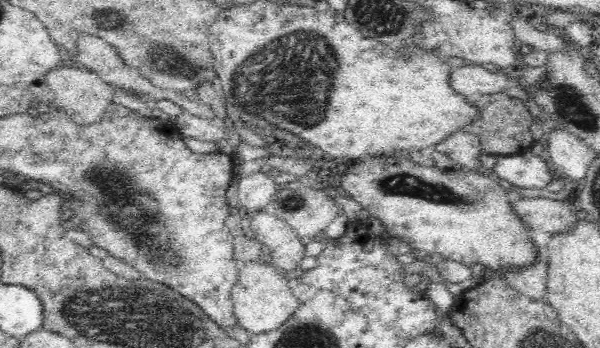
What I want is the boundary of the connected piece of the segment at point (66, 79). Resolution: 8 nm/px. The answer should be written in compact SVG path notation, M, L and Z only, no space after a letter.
M58 67L52 69L46 75L46 81L50 85L50 89L56 93L54 101L58 103L58 109L66 111L70 115L70 119L78 124L90 124L100 119L105 109L114 102L114 87L106 82L94 70L88 68Z

